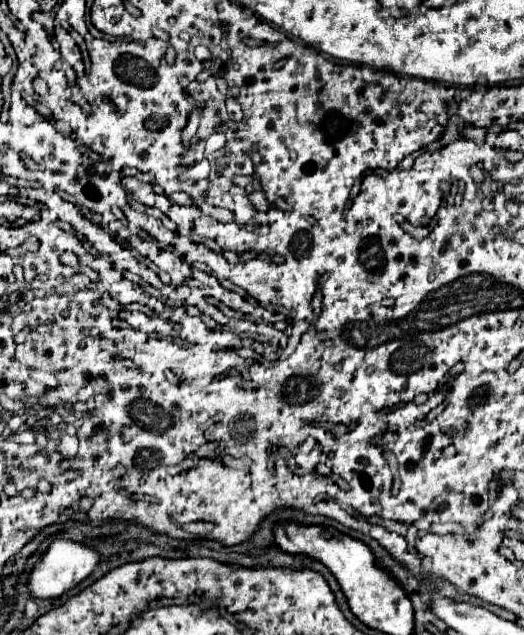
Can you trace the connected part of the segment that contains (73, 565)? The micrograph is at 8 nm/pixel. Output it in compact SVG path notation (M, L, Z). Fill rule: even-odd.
M55 540L47 550L47 554L33 568L27 586L35 598L57 598L63 592L75 588L79 582L83 582L97 564L99 564L99 554L93 548L87 548L71 540Z

